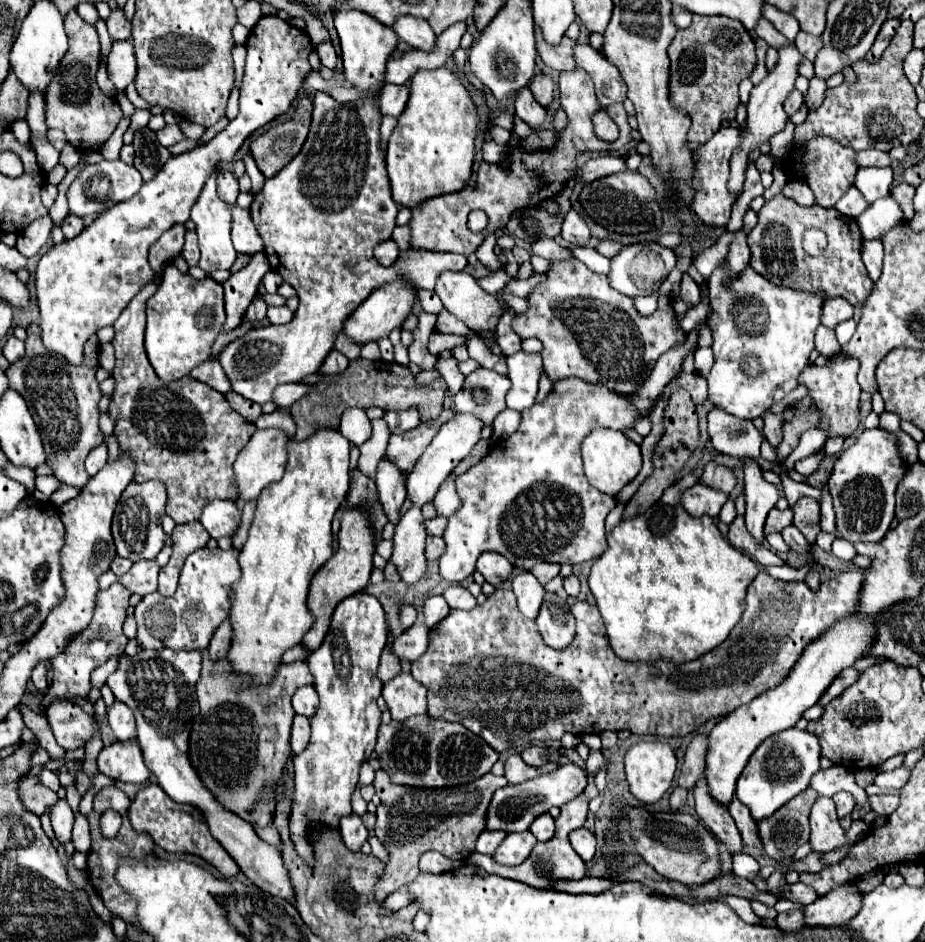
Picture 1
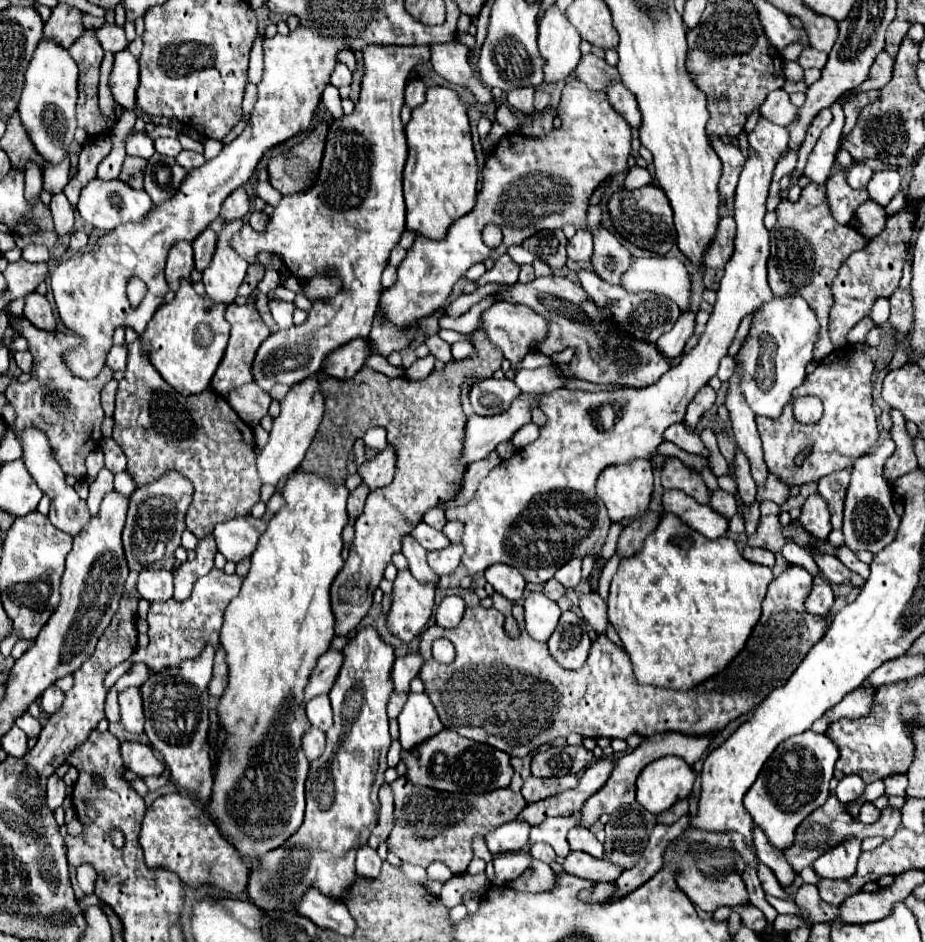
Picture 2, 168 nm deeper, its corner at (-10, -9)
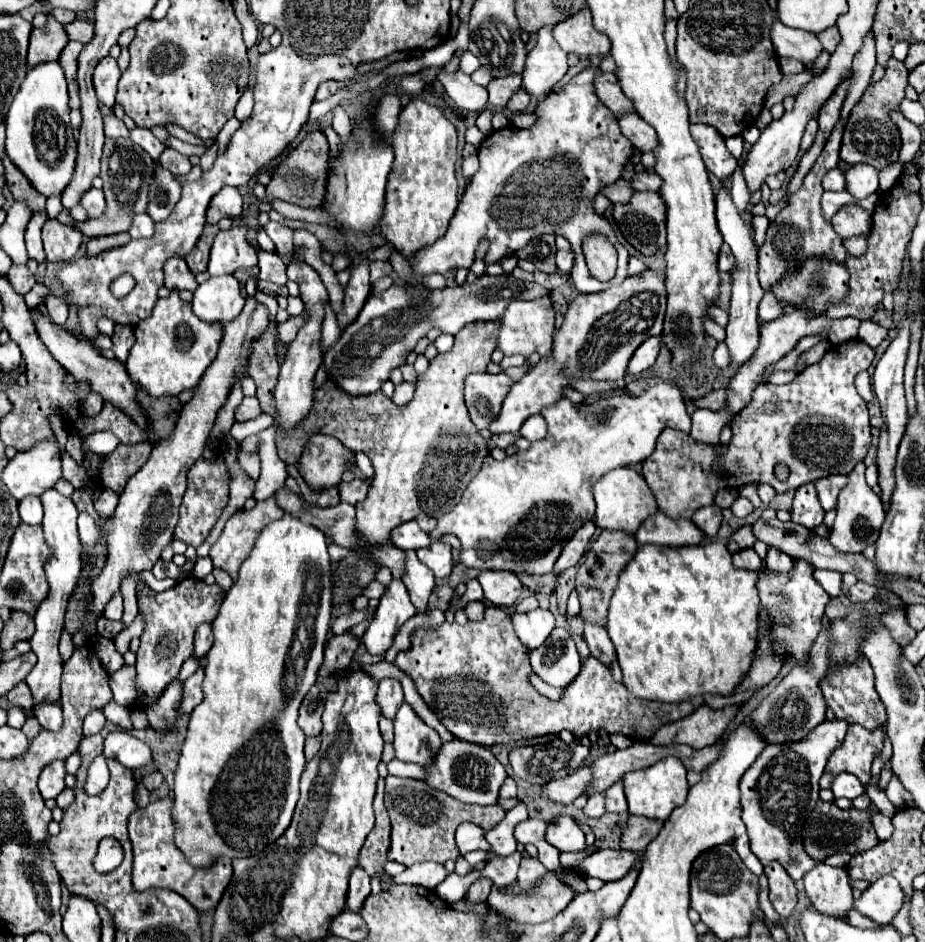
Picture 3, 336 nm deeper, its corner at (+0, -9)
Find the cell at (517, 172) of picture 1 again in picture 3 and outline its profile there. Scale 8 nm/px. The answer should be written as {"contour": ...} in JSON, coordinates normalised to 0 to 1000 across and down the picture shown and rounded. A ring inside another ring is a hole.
{"contour":[[[634,72],[627,79],[623,79],[605,98],[597,98],[592,100],[582,113],[579,113],[579,130],[575,136],[571,138],[560,138],[556,134],[549,134],[545,138],[536,138],[534,142],[530,142],[517,157],[517,166],[519,166],[519,180],[512,185],[512,189],[508,191],[508,195],[504,197],[497,219],[491,227],[491,231],[486,234],[486,240],[482,244],[482,248],[478,253],[474,253],[469,259],[465,259],[463,263],[454,265],[448,274],[445,274],[445,285],[450,293],[458,293],[458,291],[482,291],[489,285],[508,285],[512,274],[515,274],[515,265],[519,255],[530,255],[530,263],[523,272],[525,280],[536,280],[541,278],[545,272],[554,272],[558,270],[558,265],[566,263],[575,253],[582,253],[586,248],[601,248],[601,251],[610,251],[621,265],[621,285],[616,289],[618,299],[623,304],[623,308],[627,312],[642,312],[642,310],[651,310],[655,308],[659,301],[644,297],[638,289],[636,282],[631,278],[631,270],[629,270],[629,253],[636,251],[638,246],[649,246],[653,251],[657,251],[657,255],[662,255],[662,259],[668,265],[668,289],[666,289],[666,297],[675,297],[677,295],[677,287],[679,287],[679,265],[668,257],[662,240],[657,238],[657,234],[649,227],[642,225],[640,212],[642,208],[649,204],[649,197],[659,197],[664,195],[670,187],[672,187],[672,178],[677,176],[677,172],[681,170],[685,155],[683,151],[670,140],[668,127],[666,123],[644,104],[642,98],[642,83],[649,79],[649,72]]]}

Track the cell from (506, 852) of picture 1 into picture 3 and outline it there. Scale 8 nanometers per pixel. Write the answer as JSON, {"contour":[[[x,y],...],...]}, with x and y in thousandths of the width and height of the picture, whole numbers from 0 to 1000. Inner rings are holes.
{"contour":[[[525,932],[515,934],[515,936],[512,936],[512,938],[506,943],[506,947],[504,947],[502,955],[504,955],[504,958],[508,958],[508,960],[525,958],[525,951],[530,949],[530,941],[532,941],[532,936],[528,936]]]}

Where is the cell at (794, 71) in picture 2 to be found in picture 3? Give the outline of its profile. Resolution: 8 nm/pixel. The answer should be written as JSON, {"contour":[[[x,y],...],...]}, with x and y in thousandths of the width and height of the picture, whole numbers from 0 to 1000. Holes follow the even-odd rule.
{"contour":[[[869,74],[869,76],[865,76],[865,79],[848,81],[845,87],[841,87],[839,91],[835,91],[835,96],[830,96],[830,100],[828,100],[828,110],[826,110],[826,113],[828,113],[828,115],[835,115],[837,110],[845,108],[850,102],[861,104],[863,98],[867,96],[867,91],[871,91],[874,85],[878,85],[878,83],[880,83],[880,79],[874,76],[874,74]]]}

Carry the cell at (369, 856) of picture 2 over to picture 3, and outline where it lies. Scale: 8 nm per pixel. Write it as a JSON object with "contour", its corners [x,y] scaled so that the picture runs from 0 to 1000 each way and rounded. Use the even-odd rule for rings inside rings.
{"contour":[[[385,919],[378,928],[378,943],[376,943],[376,955],[374,955],[376,966],[389,968],[398,949],[400,949],[400,932],[398,928],[394,928],[394,924]]]}

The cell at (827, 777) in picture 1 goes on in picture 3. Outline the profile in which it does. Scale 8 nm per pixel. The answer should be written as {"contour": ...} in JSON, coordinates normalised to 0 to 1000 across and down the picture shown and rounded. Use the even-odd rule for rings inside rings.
{"contour":[[[910,820],[910,822],[902,828],[902,832],[899,832],[899,841],[902,841],[904,847],[910,847],[910,845],[912,845],[912,847],[923,849],[925,845],[932,843],[932,832],[930,832],[930,828],[928,828],[923,822]]]}

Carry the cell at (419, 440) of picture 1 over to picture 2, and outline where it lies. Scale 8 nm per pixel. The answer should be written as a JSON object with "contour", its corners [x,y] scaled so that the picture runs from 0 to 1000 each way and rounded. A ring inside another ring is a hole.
{"contour":[[[419,471],[402,490],[396,490],[387,497],[387,503],[394,512],[400,512],[400,520],[419,516],[428,501],[428,476]]]}

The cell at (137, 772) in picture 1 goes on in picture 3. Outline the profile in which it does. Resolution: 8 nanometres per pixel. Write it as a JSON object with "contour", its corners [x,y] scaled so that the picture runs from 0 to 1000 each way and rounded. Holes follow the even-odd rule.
{"contour":[[[119,777],[112,786],[112,803],[128,807],[141,817],[147,817],[164,807],[162,794],[138,777]]]}

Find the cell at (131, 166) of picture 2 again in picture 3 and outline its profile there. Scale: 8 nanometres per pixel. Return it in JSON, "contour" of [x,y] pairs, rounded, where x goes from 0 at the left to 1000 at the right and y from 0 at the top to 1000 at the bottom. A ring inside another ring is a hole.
{"contour":[[[128,146],[128,149],[115,149],[110,159],[110,183],[108,189],[112,191],[112,208],[115,208],[115,223],[108,231],[97,231],[89,238],[82,238],[82,242],[93,253],[106,253],[128,246],[138,246],[143,240],[143,231],[151,225],[158,225],[160,219],[160,200],[166,189],[169,172],[151,159],[143,149]]]}

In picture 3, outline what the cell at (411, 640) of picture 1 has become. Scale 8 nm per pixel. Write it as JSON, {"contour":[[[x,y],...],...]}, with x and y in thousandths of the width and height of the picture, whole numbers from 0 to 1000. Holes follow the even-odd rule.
{"contour":[[[413,722],[409,728],[409,737],[406,737],[406,745],[413,754],[413,758],[417,762],[426,762],[432,747],[437,745],[437,737],[435,737],[435,728],[430,722]]]}

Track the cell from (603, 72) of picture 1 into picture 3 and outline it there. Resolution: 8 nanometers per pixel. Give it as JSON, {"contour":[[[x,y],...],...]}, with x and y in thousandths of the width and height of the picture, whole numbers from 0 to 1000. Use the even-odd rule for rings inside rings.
{"contour":[[[679,121],[668,125],[672,142],[681,146],[681,151],[692,159],[692,161],[705,161],[711,155],[711,146],[709,146],[709,138],[705,138],[705,134],[701,134],[701,130],[696,130],[690,121]]]}

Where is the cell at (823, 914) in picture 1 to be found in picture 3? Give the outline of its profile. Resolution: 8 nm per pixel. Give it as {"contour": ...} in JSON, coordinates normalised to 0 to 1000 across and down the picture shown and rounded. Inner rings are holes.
{"contour":[[[954,930],[932,947],[930,955],[923,958],[923,964],[949,981],[962,981],[977,958],[979,951],[969,932]]]}

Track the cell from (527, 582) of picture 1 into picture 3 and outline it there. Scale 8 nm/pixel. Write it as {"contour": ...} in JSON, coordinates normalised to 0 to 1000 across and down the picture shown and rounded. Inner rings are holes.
{"contour":[[[579,645],[569,652],[556,650],[554,660],[556,660],[556,669],[558,669],[562,682],[566,686],[571,686],[573,690],[579,690],[582,686],[586,686],[590,682],[590,677],[595,675],[595,671],[599,669],[597,650],[586,648],[586,645]]]}

